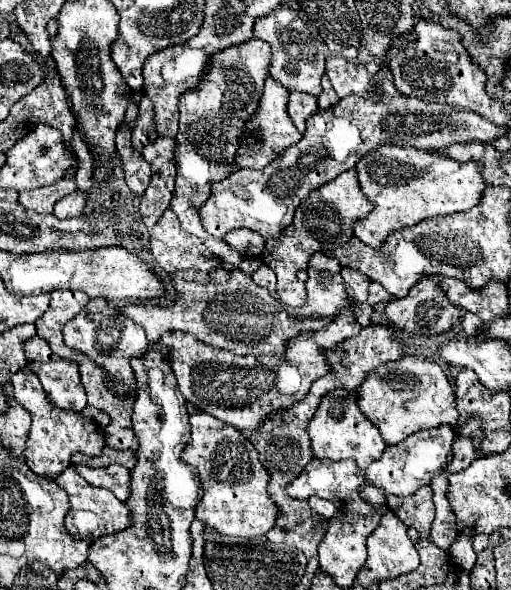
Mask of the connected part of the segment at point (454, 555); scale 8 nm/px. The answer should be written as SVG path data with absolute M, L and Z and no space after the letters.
M458 536L454 546L450 546L450 558L462 570L466 570L466 572L472 570L474 562L476 562L476 552L472 548L472 538L470 536Z

